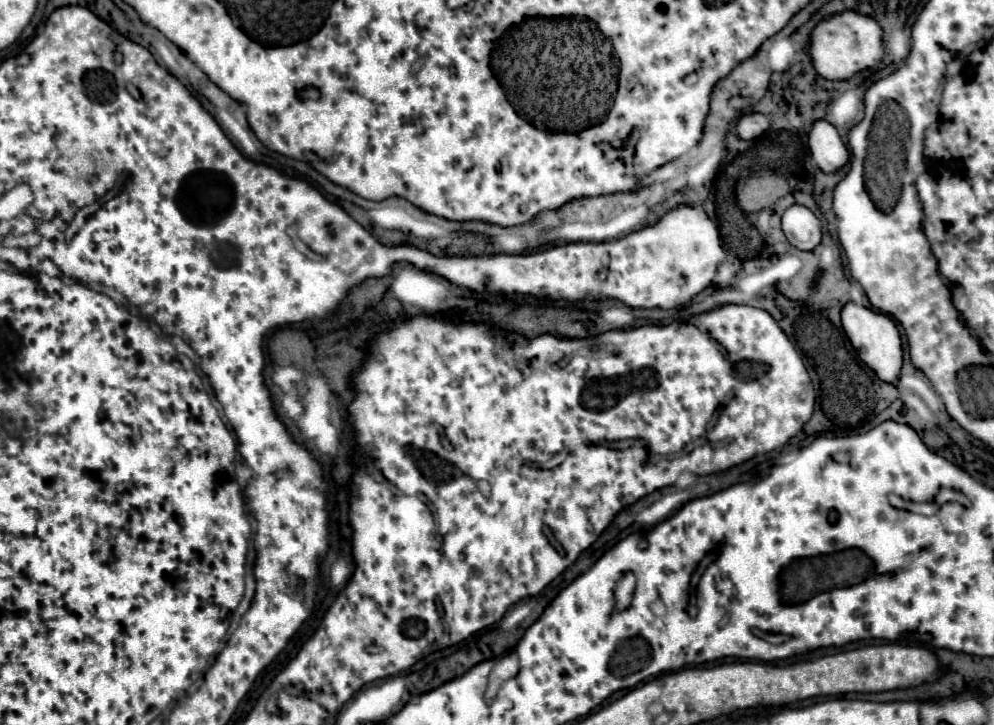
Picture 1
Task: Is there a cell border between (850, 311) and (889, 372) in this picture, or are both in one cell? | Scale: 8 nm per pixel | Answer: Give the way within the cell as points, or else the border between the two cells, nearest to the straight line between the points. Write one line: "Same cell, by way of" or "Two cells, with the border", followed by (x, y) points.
Same cell, by way of (875, 338)

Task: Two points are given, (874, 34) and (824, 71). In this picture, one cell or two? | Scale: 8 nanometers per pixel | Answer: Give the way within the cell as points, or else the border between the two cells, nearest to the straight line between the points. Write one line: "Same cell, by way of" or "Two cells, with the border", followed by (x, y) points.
Same cell, by way of (854, 56)

